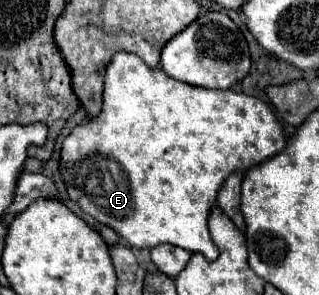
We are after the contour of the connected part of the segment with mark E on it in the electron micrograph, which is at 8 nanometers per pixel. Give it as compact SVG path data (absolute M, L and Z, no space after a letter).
M118 52L114 54L112 62L106 68L106 78L104 78L104 104L102 104L102 112L98 114L98 118L94 120L86 120L80 126L76 126L72 130L72 134L64 140L62 144L62 160L60 160L60 170L62 170L62 178L66 182L68 194L74 202L80 204L80 208L90 214L96 222L106 224L110 228L114 228L122 240L126 240L130 246L136 248L154 248L158 244L172 244L178 248L184 248L188 252L200 252L204 254L210 262L218 258L218 248L210 238L208 232L208 216L210 210L216 206L216 196L224 184L224 180L234 174L234 172L246 172L252 166L258 166L260 162L276 156L278 152L282 152L286 148L286 134L282 130L282 124L274 118L272 108L254 96L248 96L244 92L236 92L236 90L208 90L208 88L194 88L190 84L184 84L180 80L174 80L170 76L166 76L160 68L150 68L146 66L138 56L128 54L128 52Z

